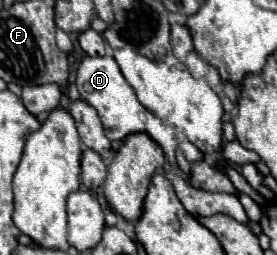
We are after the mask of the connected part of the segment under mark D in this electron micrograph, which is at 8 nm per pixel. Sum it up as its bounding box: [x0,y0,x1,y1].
[75,56,177,162]

